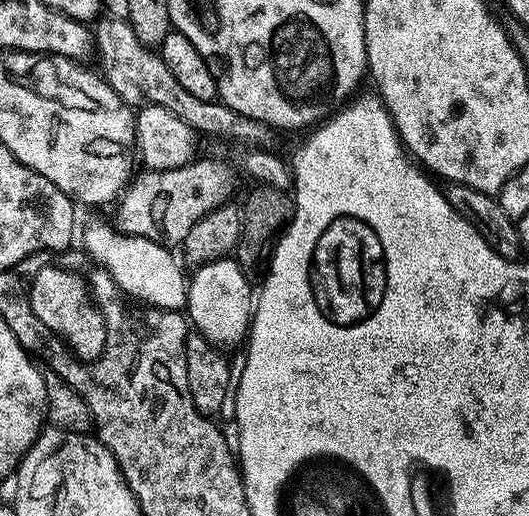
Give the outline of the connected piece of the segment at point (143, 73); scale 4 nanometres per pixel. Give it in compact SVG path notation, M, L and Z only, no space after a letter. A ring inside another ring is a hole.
M100 17L93 30L93 46L96 59L99 58L100 75L111 88L117 92L120 99L132 108L144 105L165 108L172 112L183 123L189 124L193 131L203 134L213 134L223 138L233 138L243 142L255 140L259 136L259 124L251 118L233 112L231 108L219 101L200 100L192 96L174 79L168 65L160 55L144 44L135 34L131 24L122 17Z

